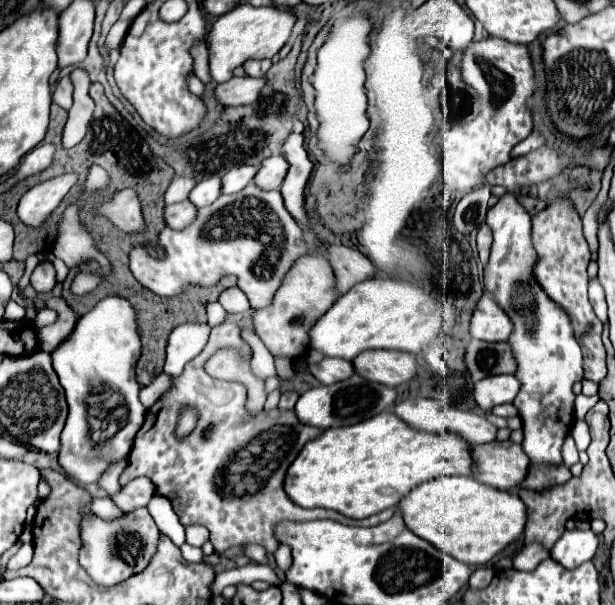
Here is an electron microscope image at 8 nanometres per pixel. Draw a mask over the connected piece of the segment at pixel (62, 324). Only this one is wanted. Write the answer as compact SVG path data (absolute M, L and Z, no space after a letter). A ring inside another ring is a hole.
M50 298L46 306L58 312L58 320L54 324L38 328L36 338L38 338L38 346L44 352L52 352L72 332L74 324L76 324L76 316L62 298Z

